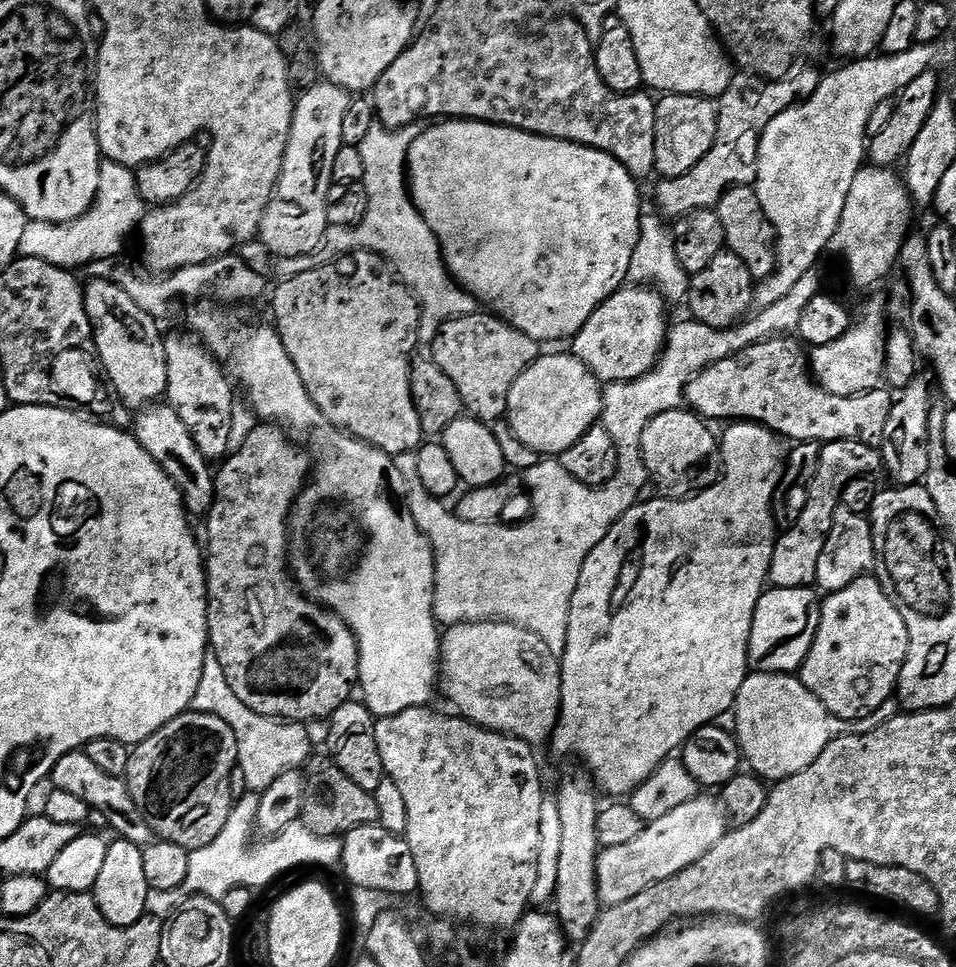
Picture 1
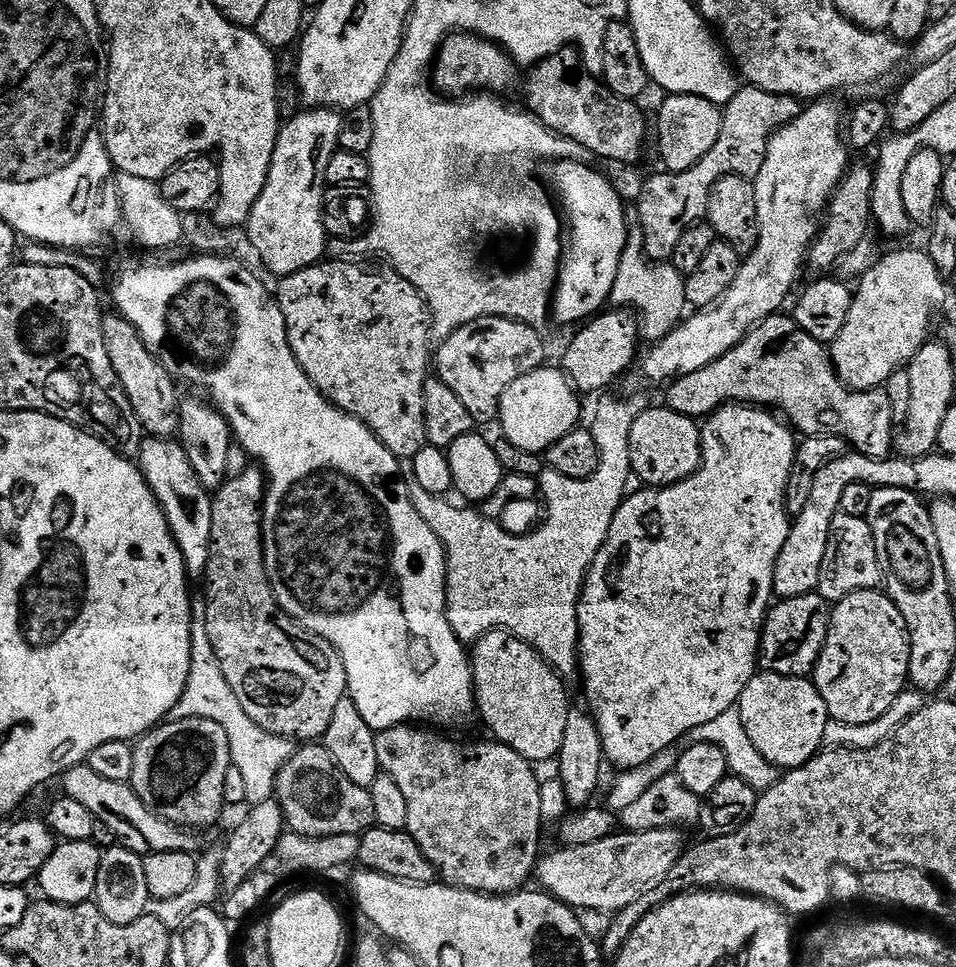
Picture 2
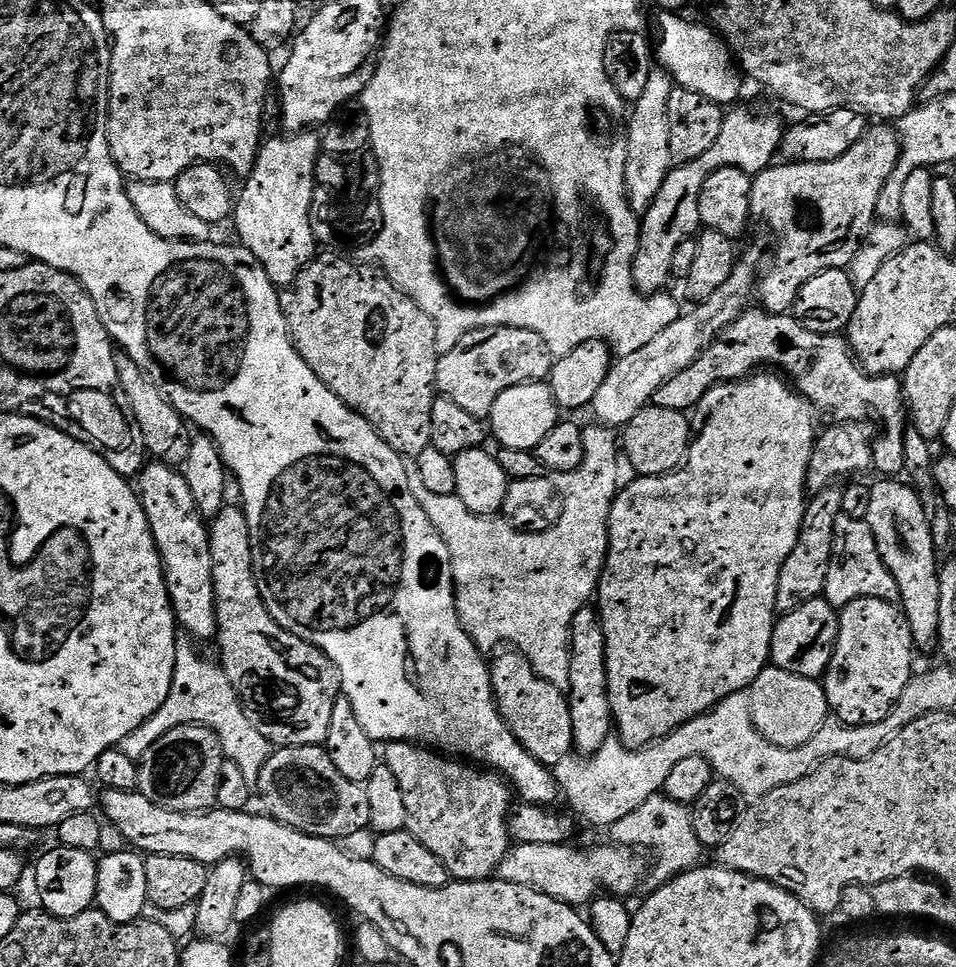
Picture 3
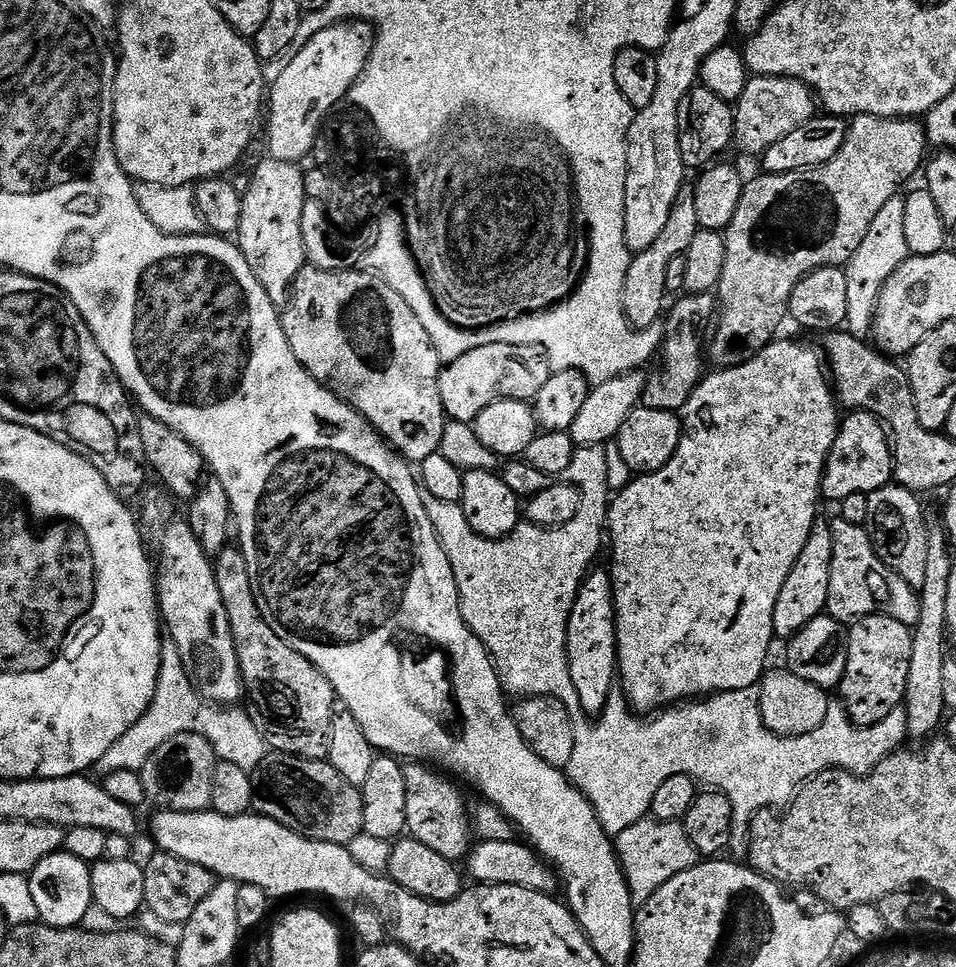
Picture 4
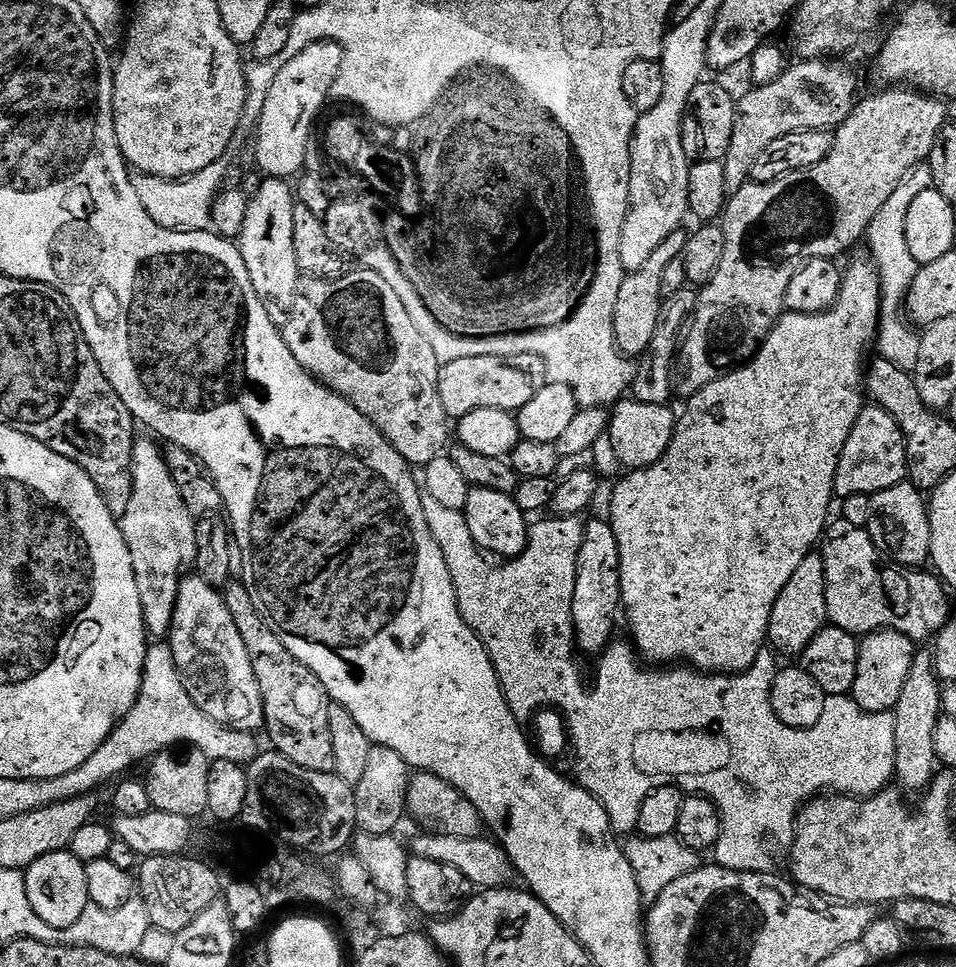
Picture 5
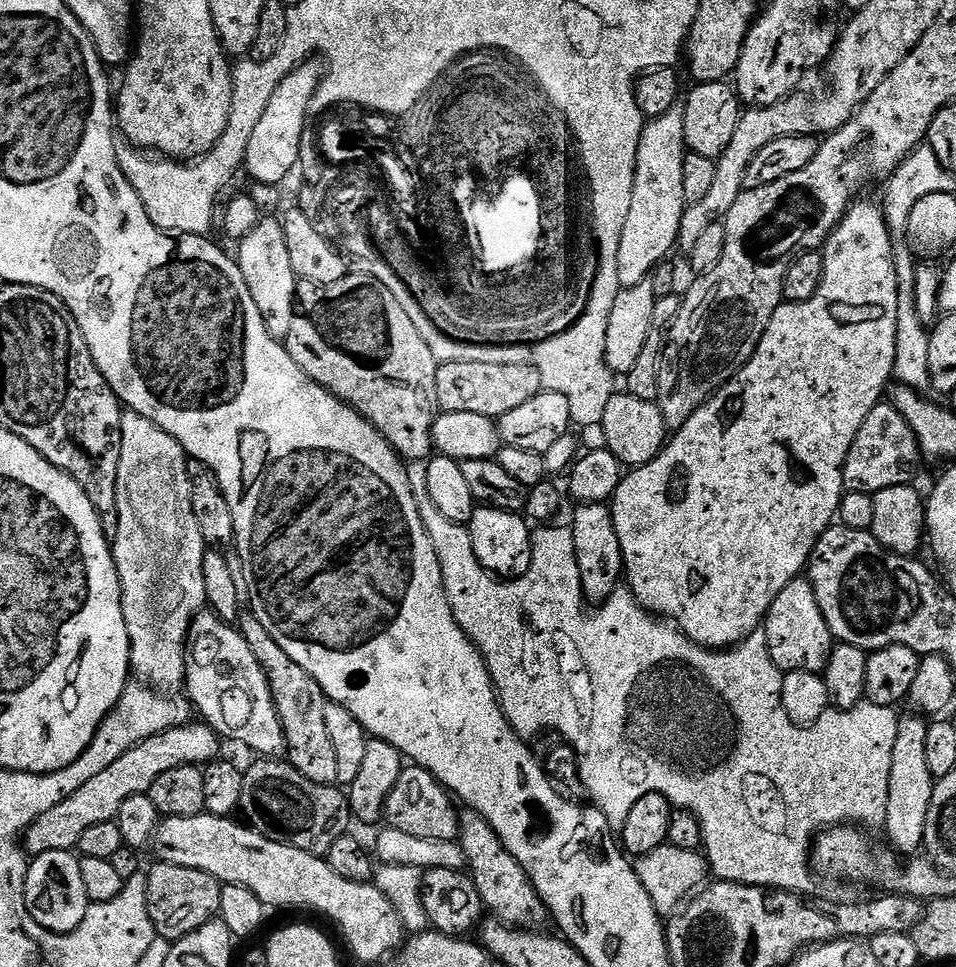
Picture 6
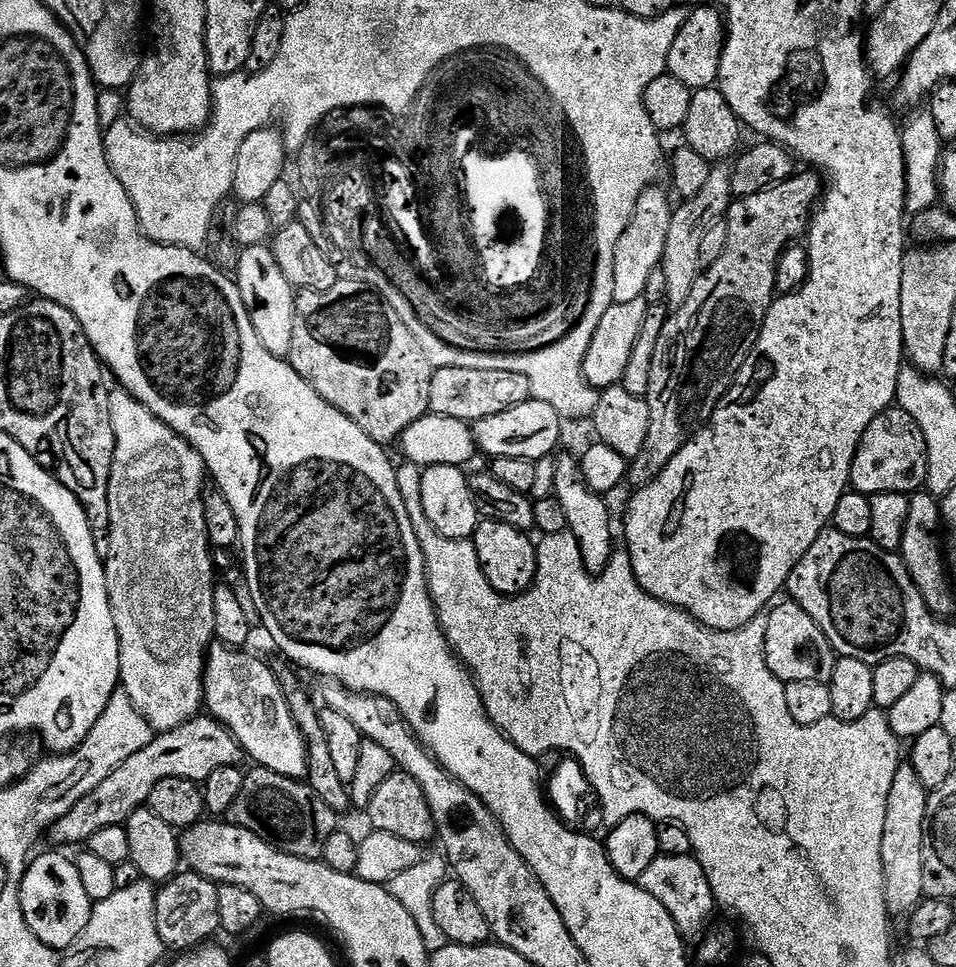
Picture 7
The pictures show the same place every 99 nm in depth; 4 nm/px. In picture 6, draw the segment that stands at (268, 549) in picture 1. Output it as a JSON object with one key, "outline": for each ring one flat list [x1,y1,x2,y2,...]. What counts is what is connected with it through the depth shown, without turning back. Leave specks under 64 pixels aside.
{"outline":[[241,611,238,630,246,638,246,646,254,650,254,658,258,658,268,679,274,706,282,722,288,763,293,764,306,778,310,778,310,782,335,785,338,766,334,745,326,734,324,691,310,674,306,674,306,670,302,670,302,666,298,666,298,662,294,662,294,658,290,658,290,654,286,654,286,650,282,650,282,646,278,646,278,642,274,642,274,638,270,638,270,634,260,625,252,611]]}

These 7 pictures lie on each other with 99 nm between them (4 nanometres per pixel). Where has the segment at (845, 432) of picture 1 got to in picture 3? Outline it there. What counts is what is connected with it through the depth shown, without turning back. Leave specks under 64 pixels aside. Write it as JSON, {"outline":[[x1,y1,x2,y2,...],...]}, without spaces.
{"outline":[[792,314,759,315,752,316,745,322,744,340,736,340,733,344,713,343,691,366,682,370,682,374,674,374,674,378,670,378,670,382,666,382,666,386,661,386,658,394,654,394,652,403,662,406,662,410,678,410,688,414,695,409,698,402,702,402,702,398,714,386,732,384,736,380,746,380,761,370,772,369,791,381,795,391,807,400,808,407,819,419,820,416,824,419,825,425,858,424,869,426,868,424,873,424,876,427,872,441,873,469,877,473,880,471,879,475,884,478,899,477,905,471,904,455,902,454,906,431,906,401,903,383,894,376,872,376,869,372,865,372,860,367,860,363,856,361,856,357,852,355,848,341,843,335,814,334,814,330,806,330,806,326,802,326,802,322]]}

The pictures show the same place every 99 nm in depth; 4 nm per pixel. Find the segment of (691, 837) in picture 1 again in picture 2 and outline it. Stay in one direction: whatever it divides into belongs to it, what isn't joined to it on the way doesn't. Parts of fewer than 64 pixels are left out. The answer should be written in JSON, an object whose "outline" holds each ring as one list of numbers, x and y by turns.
{"outline":[[659,828,645,832,617,831,611,836,602,838,602,842,590,842,590,846,557,847,557,852,541,855,536,861,535,879,540,879,539,887,549,896,555,896,573,910,589,908,592,912,615,914,622,911,634,898,638,898,647,888,661,880,678,862,682,851,679,831,676,828]]}

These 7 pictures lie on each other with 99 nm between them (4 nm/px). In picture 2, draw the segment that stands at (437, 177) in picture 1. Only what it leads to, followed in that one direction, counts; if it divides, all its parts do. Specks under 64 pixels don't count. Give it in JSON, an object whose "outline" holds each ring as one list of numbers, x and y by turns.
{"outline":[[561,160,551,165,551,191,558,201,559,211,566,217,567,228,564,259,560,261,560,275,556,277,556,287,550,301,551,315,554,320,556,316,560,324,579,325,587,322,611,301,614,282,618,278,618,266,630,235,630,223,624,213,624,200,619,190,598,169,584,163,580,160]]}

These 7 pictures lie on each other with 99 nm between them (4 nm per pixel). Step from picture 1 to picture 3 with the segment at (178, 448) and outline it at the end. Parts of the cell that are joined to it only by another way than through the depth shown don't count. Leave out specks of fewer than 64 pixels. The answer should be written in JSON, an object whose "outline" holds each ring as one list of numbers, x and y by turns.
{"outline":[[145,463,144,471,138,477,138,495,154,534,160,561,164,564,164,577,177,625,193,641,211,641,216,634,216,599,206,517,198,510,184,475,170,464]]}

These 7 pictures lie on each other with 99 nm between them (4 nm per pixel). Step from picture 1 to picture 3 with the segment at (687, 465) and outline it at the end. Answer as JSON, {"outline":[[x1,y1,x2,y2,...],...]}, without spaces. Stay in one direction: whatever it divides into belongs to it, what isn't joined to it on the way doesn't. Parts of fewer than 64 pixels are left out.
{"outline":[[651,403,631,422,624,425,622,456,627,467,629,464,636,471,637,477,664,476,667,472,675,472,688,459,688,448,692,445,693,435,693,421,685,413,678,410,662,410,662,406]]}

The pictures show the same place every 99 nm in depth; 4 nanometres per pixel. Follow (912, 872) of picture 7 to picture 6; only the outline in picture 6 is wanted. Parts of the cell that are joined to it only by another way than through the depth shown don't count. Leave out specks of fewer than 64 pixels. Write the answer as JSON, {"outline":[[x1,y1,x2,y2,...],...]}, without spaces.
{"outline":[[901,715,898,722,894,755,890,761,890,798,886,798,886,818,882,825,883,831,888,831,889,842,893,844,889,845,904,858,915,857,924,848,927,814,938,781,937,777,930,774,930,766,926,763,926,730,929,721,923,715,911,715]]}

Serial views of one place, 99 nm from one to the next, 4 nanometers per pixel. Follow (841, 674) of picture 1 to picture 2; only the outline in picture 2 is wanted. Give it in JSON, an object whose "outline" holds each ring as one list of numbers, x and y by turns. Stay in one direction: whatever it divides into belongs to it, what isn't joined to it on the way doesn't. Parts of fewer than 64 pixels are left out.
{"outline":[[858,590,835,601,826,646,822,646,814,673,829,717,847,724,869,724,882,718,906,690,911,653,906,618,883,591]]}

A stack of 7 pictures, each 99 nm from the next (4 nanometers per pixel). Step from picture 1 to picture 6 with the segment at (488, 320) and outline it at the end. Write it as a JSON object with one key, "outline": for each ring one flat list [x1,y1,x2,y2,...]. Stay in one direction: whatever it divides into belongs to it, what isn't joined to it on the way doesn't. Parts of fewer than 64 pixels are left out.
{"outline":[[446,362,436,370,434,386,438,389,441,412,482,414,499,418,530,402,541,392,540,375,533,364,509,366,495,362]]}

